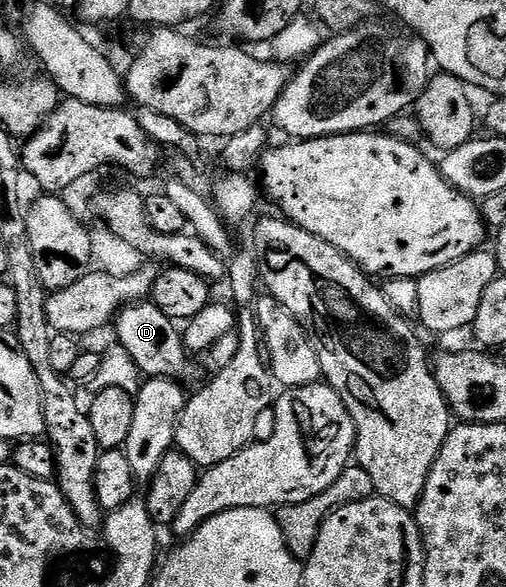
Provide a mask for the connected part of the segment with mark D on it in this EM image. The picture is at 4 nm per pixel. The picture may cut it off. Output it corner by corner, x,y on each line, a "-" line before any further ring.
149,300
135,301
120,309
113,322
116,341
138,366
140,373
150,379
173,379
188,382
197,374
191,364
191,354
183,341
182,331
177,330
176,321
171,320
157,305

